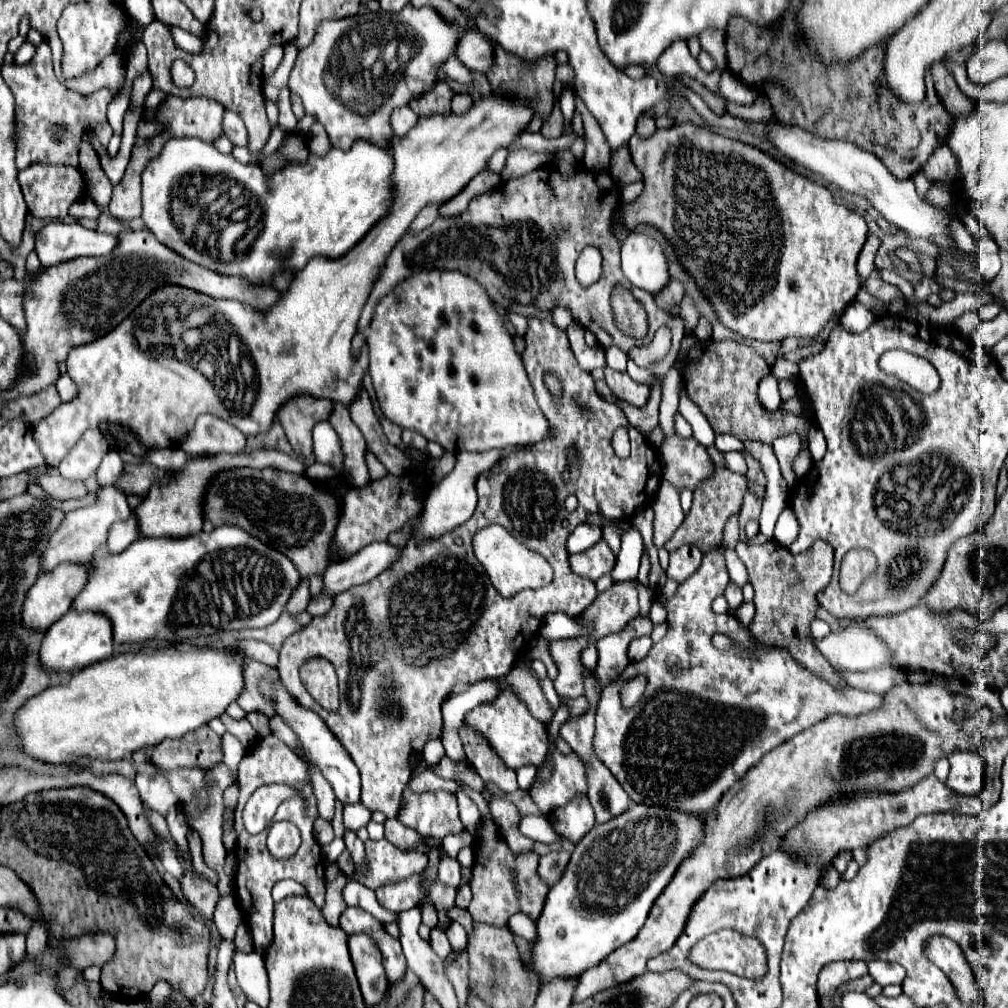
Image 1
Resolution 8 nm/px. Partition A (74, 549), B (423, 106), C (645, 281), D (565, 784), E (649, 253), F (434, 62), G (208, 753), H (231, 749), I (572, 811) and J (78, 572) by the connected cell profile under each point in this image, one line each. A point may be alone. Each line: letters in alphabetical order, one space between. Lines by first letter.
A
B
C E
D
F
G
H
I
J

